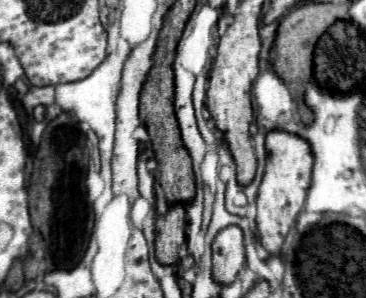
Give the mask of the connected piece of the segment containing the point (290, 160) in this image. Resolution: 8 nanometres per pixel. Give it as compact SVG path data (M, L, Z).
M272 130L266 136L266 172L262 178L262 184L258 188L258 216L256 216L256 228L262 246L270 256L282 254L284 238L294 228L298 214L304 208L308 186L310 186L310 174L312 174L312 152L308 142L304 142L298 136L292 136L288 132Z

